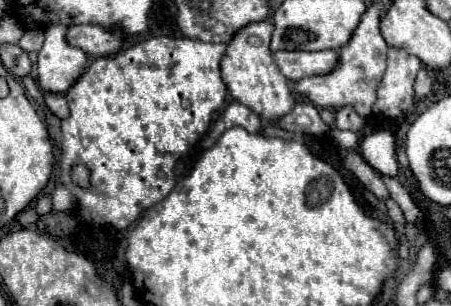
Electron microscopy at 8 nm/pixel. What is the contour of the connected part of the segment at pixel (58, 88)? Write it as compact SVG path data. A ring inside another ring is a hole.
M61 24L45 28L45 44L37 54L37 80L43 92L67 92L85 70L87 54L65 42L65 30Z

